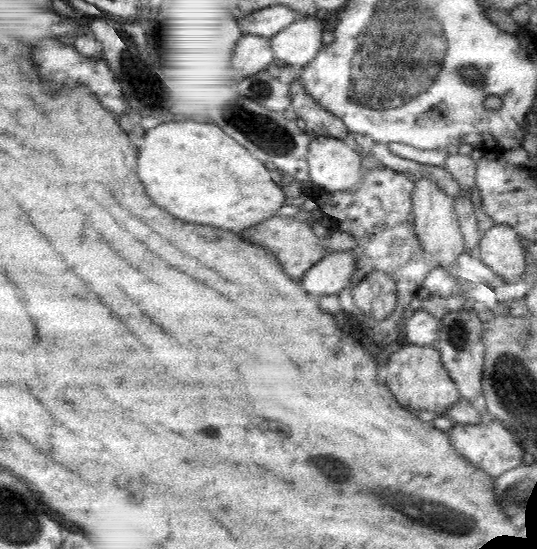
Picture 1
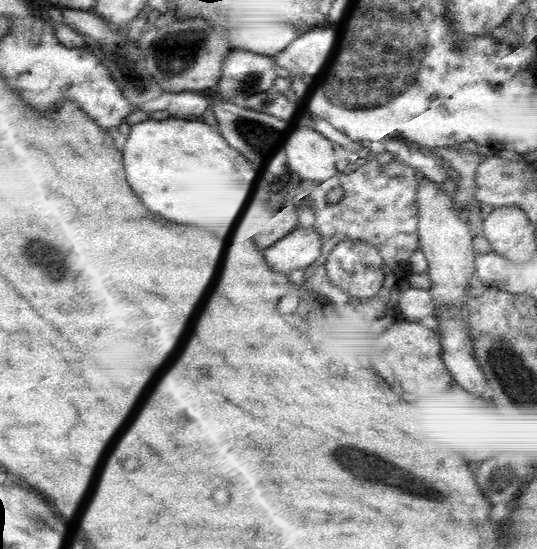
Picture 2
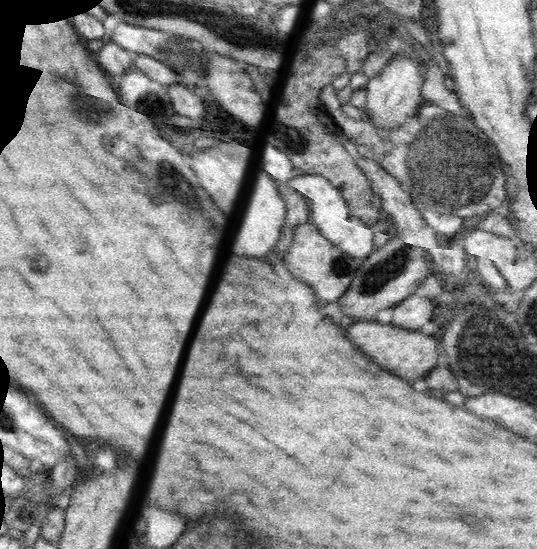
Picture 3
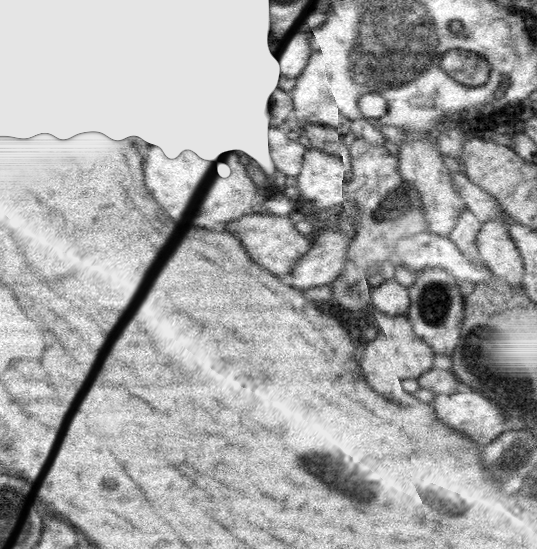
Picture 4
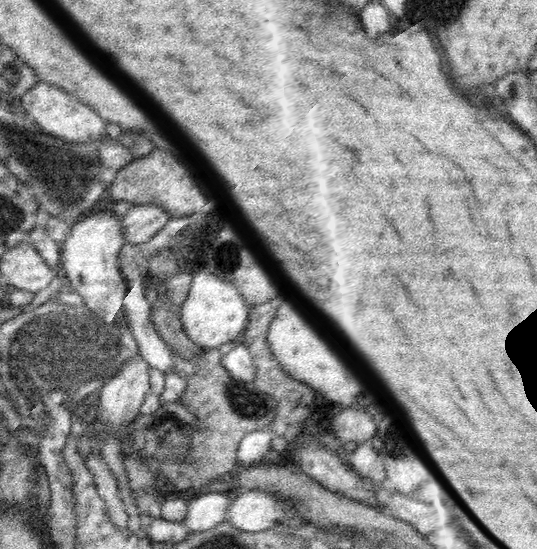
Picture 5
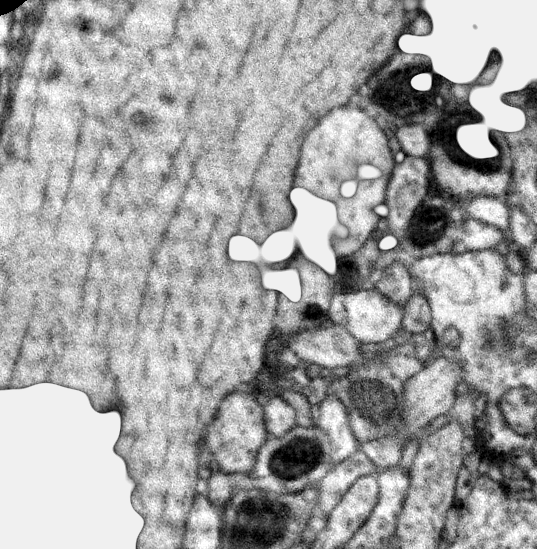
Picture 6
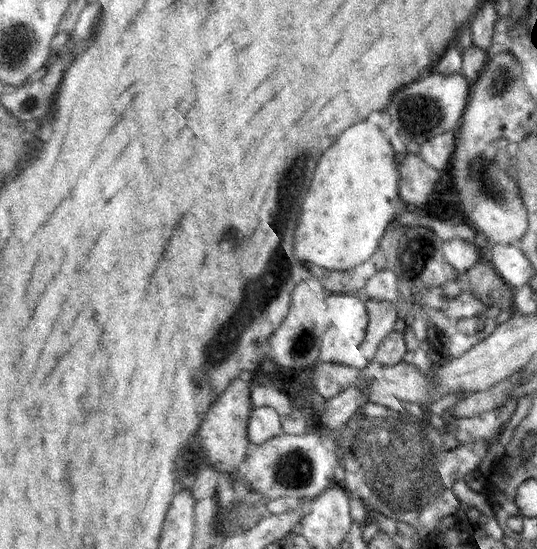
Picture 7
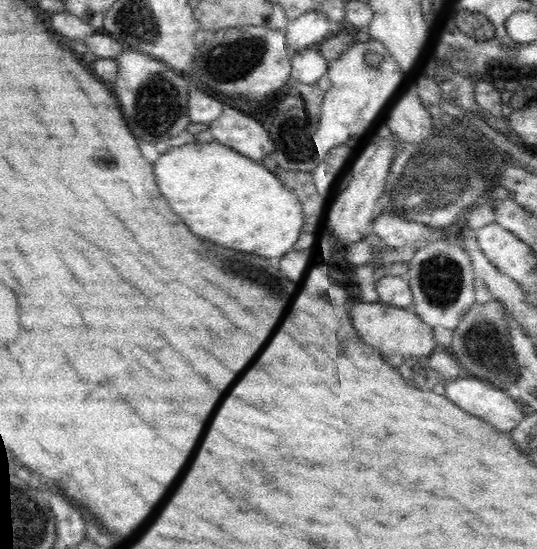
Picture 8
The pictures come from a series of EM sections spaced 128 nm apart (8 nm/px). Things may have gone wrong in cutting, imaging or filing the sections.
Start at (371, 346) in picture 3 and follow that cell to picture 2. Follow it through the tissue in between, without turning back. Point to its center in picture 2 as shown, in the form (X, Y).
(406, 357)

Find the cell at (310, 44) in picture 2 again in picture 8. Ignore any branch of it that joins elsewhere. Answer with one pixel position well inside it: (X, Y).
(308, 66)

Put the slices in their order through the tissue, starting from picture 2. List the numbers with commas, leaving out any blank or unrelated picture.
2, 1, 4, 6, 8, 7, 5, 3

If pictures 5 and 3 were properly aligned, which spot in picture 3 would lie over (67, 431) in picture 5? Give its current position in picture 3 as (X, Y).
(440, 81)

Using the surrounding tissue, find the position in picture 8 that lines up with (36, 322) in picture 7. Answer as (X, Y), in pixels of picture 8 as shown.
(256, 523)

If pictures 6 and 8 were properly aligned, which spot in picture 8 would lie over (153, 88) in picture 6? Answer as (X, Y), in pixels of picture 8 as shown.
(62, 337)

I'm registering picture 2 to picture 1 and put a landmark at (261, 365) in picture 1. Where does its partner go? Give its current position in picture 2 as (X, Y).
(237, 334)

